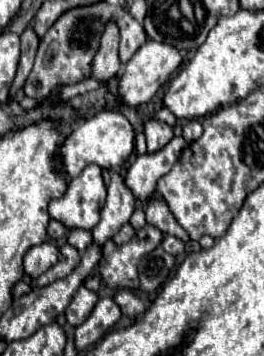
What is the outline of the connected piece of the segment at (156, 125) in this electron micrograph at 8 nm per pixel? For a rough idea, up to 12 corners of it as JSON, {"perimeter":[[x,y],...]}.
{"perimeter":[[150,119],[144,125],[150,153],[174,137],[168,123]]}

